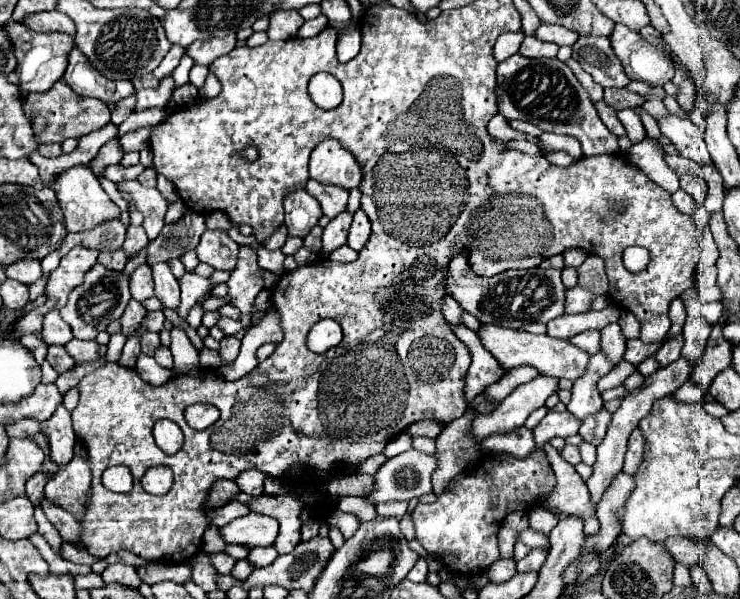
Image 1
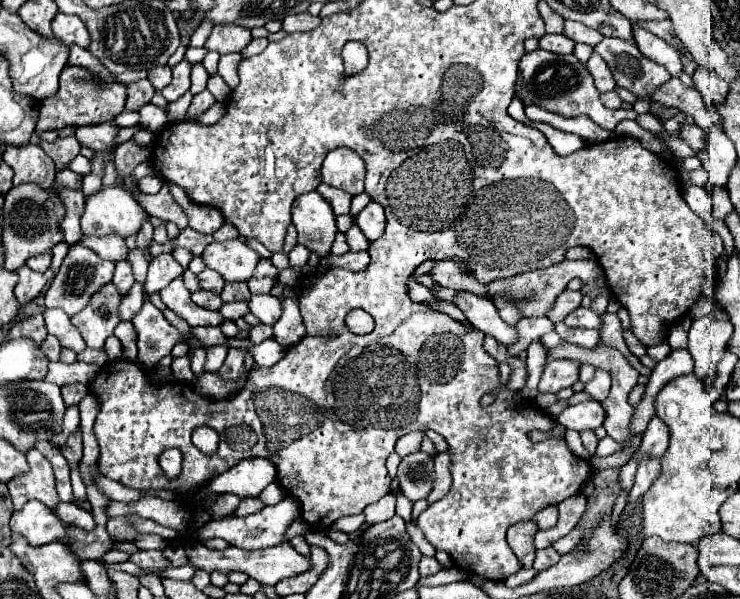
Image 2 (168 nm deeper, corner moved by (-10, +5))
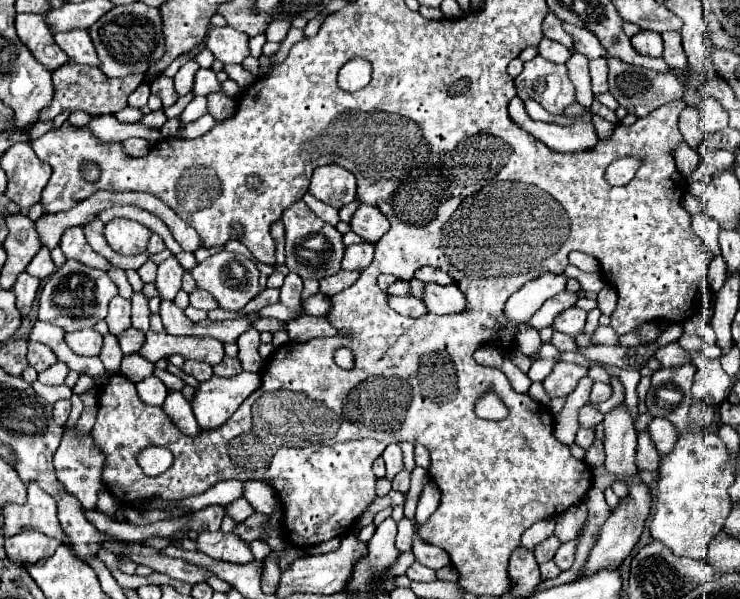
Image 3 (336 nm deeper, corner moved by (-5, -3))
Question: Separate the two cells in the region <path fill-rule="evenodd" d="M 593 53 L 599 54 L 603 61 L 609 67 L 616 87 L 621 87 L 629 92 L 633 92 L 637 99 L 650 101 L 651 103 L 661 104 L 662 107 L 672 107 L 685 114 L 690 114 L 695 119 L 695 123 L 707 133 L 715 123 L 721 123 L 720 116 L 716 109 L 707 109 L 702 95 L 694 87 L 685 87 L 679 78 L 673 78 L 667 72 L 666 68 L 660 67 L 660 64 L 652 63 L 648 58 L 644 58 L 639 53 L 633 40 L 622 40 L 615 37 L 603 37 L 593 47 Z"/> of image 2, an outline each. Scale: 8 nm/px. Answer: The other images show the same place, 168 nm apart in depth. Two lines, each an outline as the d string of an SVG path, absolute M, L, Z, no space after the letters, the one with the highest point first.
M603 37L593 47L593 53L603 58L616 87L633 92L640 100L648 101L649 94L658 85L665 84L672 78L666 68L640 55L633 40Z
M671 78L665 84L660 84L649 94L651 103L661 104L662 107L672 107L685 114L690 114L695 123L707 133L715 123L721 123L716 109L707 109L702 95L694 87L685 87L679 78Z

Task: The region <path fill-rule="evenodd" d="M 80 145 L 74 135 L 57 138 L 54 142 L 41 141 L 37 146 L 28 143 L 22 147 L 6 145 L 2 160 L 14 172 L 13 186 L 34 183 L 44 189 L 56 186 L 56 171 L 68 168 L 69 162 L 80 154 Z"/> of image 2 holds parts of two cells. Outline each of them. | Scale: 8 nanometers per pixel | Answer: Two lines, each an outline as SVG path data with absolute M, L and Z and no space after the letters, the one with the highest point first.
M74 135L67 138L57 138L54 142L41 141L41 149L52 159L56 171L68 168L69 162L80 154L80 145Z
M28 143L22 147L6 145L3 162L14 172L13 186L34 183L44 189L56 186L56 166L40 146Z

